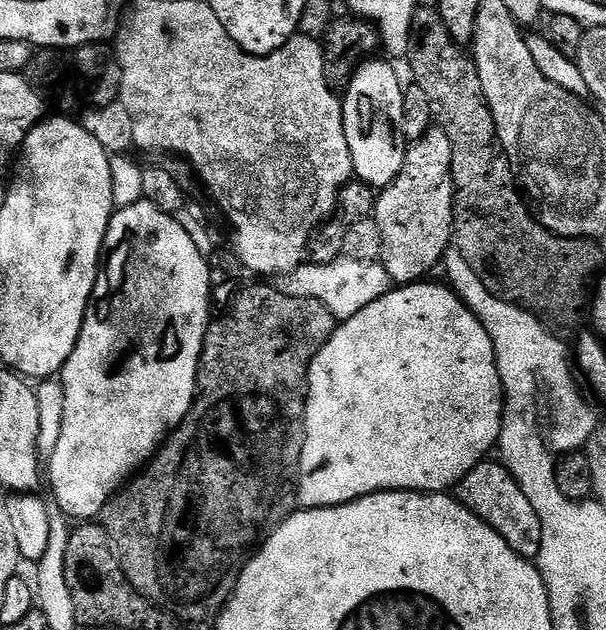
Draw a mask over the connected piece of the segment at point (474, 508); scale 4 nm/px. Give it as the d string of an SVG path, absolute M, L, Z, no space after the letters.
M491 460L480 461L477 467L473 467L473 471L469 471L469 475L459 480L457 499L470 513L493 527L493 531L497 531L497 535L501 535L501 539L505 539L505 543L517 551L517 555L528 559L538 558L543 538L541 519L537 511L533 511L533 503L525 499L525 491L521 491L517 479L513 479L507 466L498 460Z

